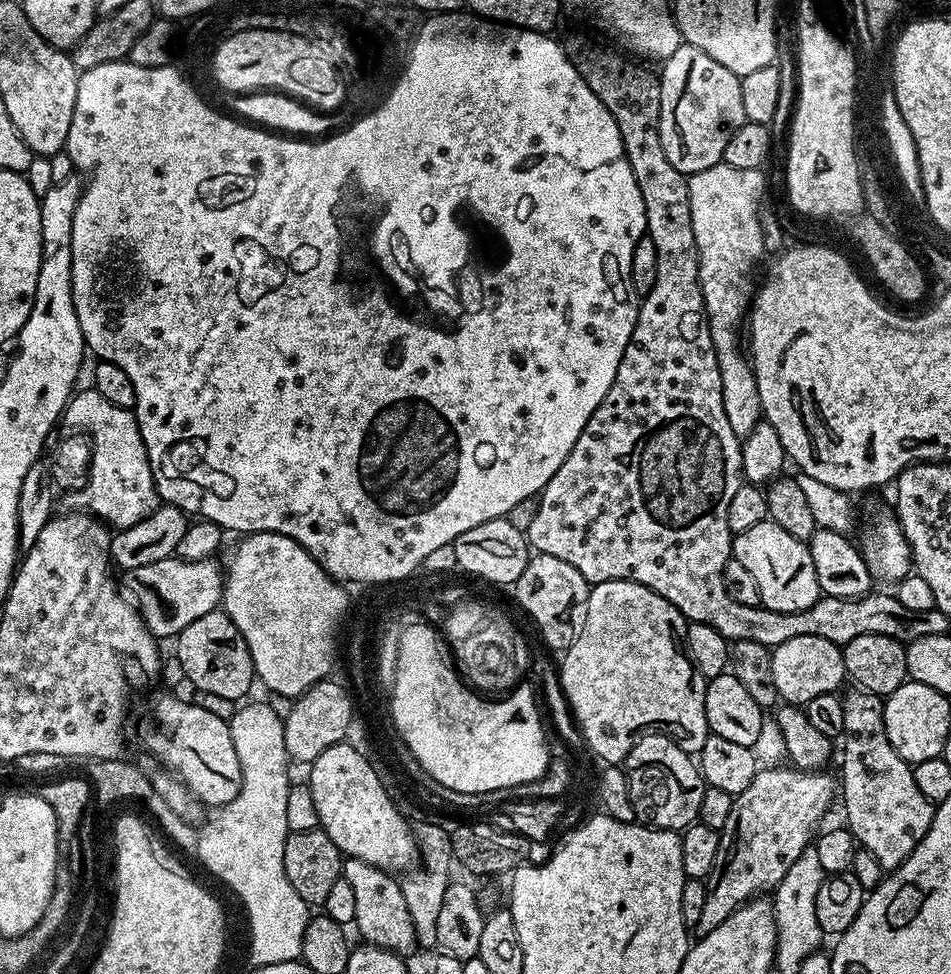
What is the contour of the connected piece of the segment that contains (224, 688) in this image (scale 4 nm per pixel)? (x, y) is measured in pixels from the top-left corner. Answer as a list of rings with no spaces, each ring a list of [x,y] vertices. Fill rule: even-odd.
[[[222,610],[202,614],[198,622],[190,622],[186,630],[175,637],[176,656],[184,676],[200,692],[209,692],[220,700],[240,702],[254,684],[252,655],[232,619]]]

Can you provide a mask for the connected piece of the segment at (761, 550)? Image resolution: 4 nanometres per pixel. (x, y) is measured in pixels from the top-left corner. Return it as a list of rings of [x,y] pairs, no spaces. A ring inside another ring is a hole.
[[[763,520],[751,530],[735,533],[732,538],[732,559],[746,566],[746,571],[754,577],[754,582],[758,586],[761,605],[771,612],[801,612],[814,606],[814,602],[822,595],[809,545],[803,540],[794,538],[794,534],[786,534],[786,530],[782,530],[782,526],[778,526],[772,520]]]

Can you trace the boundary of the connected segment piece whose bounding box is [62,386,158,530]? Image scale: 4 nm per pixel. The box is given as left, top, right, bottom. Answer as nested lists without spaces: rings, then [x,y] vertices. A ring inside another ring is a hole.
[[[91,386],[85,388],[85,392],[77,391],[68,401],[62,417],[69,429],[86,432],[92,438],[92,475],[78,499],[105,525],[116,530],[132,527],[158,507],[156,480],[150,470],[140,427],[129,409],[106,402]]]

